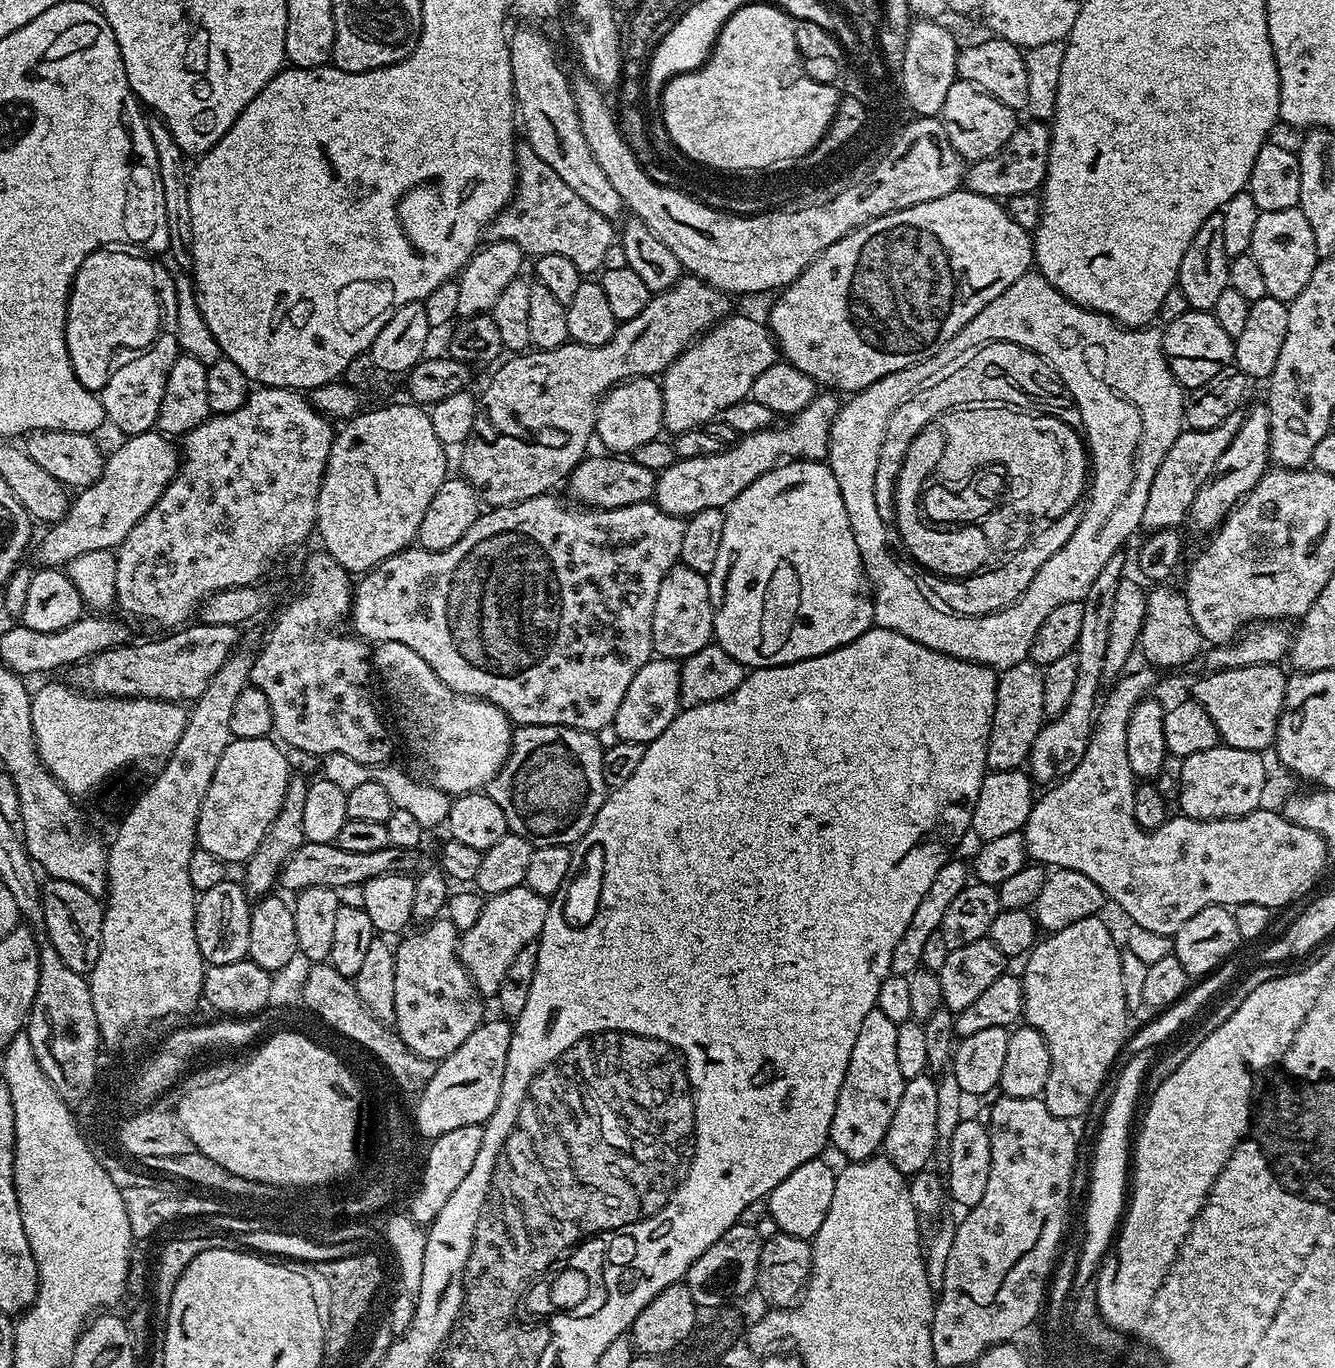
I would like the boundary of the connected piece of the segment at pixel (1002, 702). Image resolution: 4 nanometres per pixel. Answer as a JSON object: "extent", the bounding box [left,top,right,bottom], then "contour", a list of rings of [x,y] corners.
{"extent":[988,659,1046,772],"contour":[[[1026,659],[1003,669],[996,681],[996,705],[992,719],[992,735],[988,741],[988,768],[993,772],[1019,769],[1032,749],[1032,743],[1046,723],[1042,706],[1041,665]]]}

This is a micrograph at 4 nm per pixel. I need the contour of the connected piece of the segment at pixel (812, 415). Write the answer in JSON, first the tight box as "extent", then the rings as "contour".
{"extent":[654,391,841,518],"contour":[[[821,391],[795,416],[785,419],[781,428],[771,426],[756,433],[741,435],[731,447],[706,458],[677,459],[656,478],[654,503],[666,514],[687,518],[702,510],[727,509],[729,504],[762,474],[776,467],[785,458],[827,461],[828,439],[841,401],[831,391]]]}

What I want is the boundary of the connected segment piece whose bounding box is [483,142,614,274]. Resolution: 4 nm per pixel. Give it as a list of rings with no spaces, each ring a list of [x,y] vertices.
[[[520,142],[516,146],[516,191],[484,229],[483,239],[489,244],[514,242],[526,254],[548,240],[547,252],[570,258],[581,274],[596,274],[602,269],[606,250],[614,242],[612,224],[609,217],[585,208],[582,198],[578,198],[578,194],[574,194],[574,190],[570,190],[570,186],[566,186],[566,182],[562,182],[554,170],[550,170],[550,166],[546,166],[546,162],[534,154],[531,146]]]

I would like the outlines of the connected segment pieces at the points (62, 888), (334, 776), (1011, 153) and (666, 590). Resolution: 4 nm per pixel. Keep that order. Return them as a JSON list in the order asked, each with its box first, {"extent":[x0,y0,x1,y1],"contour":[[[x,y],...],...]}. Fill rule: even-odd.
[{"extent":[42,879,104,974],"contour":[[[49,879],[43,885],[42,893],[47,943],[52,944],[54,950],[58,950],[62,962],[66,962],[70,970],[90,974],[98,962],[102,946],[104,910],[101,901],[91,896],[82,886],[65,880]]]},{"extent":[322,753,452,828],"contour":[[[339,753],[323,757],[322,764],[324,764],[323,777],[332,788],[342,788],[347,793],[350,790],[354,790],[355,787],[362,785],[363,782],[379,782],[385,787],[392,807],[408,810],[424,827],[430,828],[432,824],[443,825],[447,821],[449,806],[452,801],[451,795],[440,788],[434,787],[430,782],[416,782],[402,769],[394,766],[395,764],[368,765],[355,762],[354,758],[349,758],[346,754]]]},{"extent":[962,119,1052,202],"contour":[[[1029,119],[1027,123],[1021,123],[1017,127],[1010,142],[1006,142],[1002,150],[998,150],[990,158],[982,158],[967,165],[962,181],[967,191],[1004,202],[1014,195],[1035,193],[1043,185],[1052,133],[1047,123],[1034,119]]]},{"extent":[652,563,714,662],"contour":[[[676,563],[666,578],[662,578],[662,586],[658,586],[658,602],[654,602],[652,619],[653,653],[665,660],[682,662],[690,654],[698,654],[698,650],[707,648],[714,640],[713,611],[707,575]]]}]

